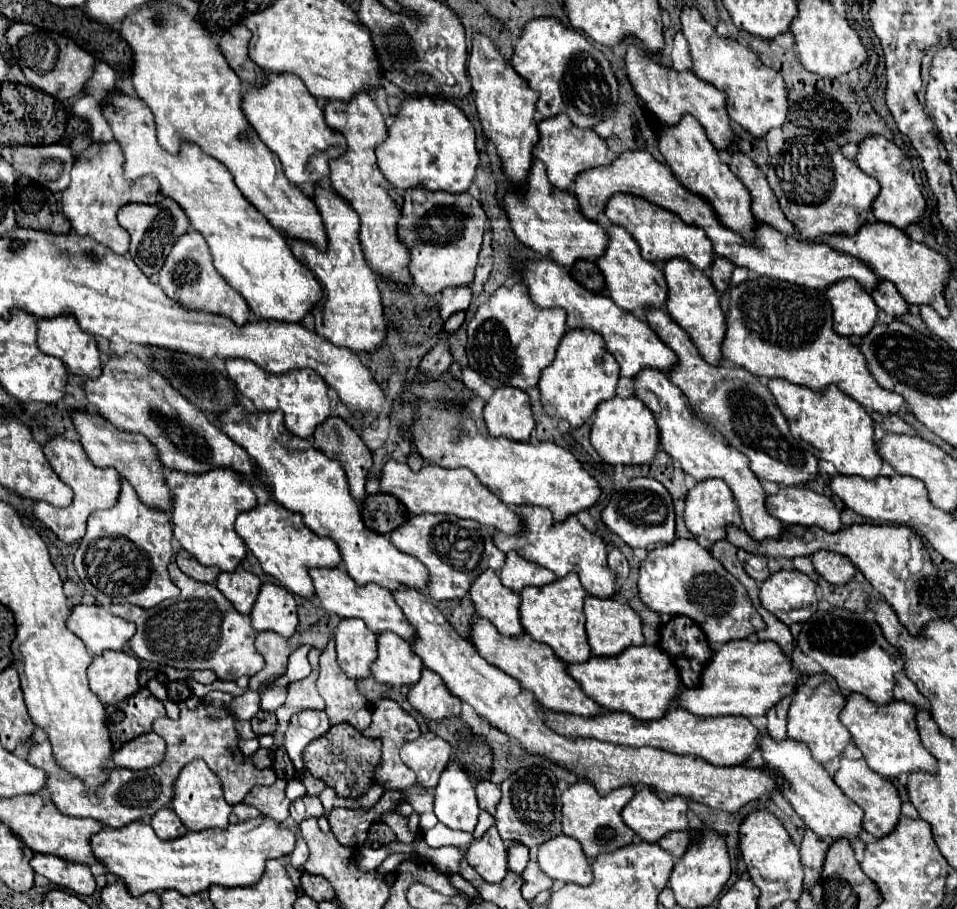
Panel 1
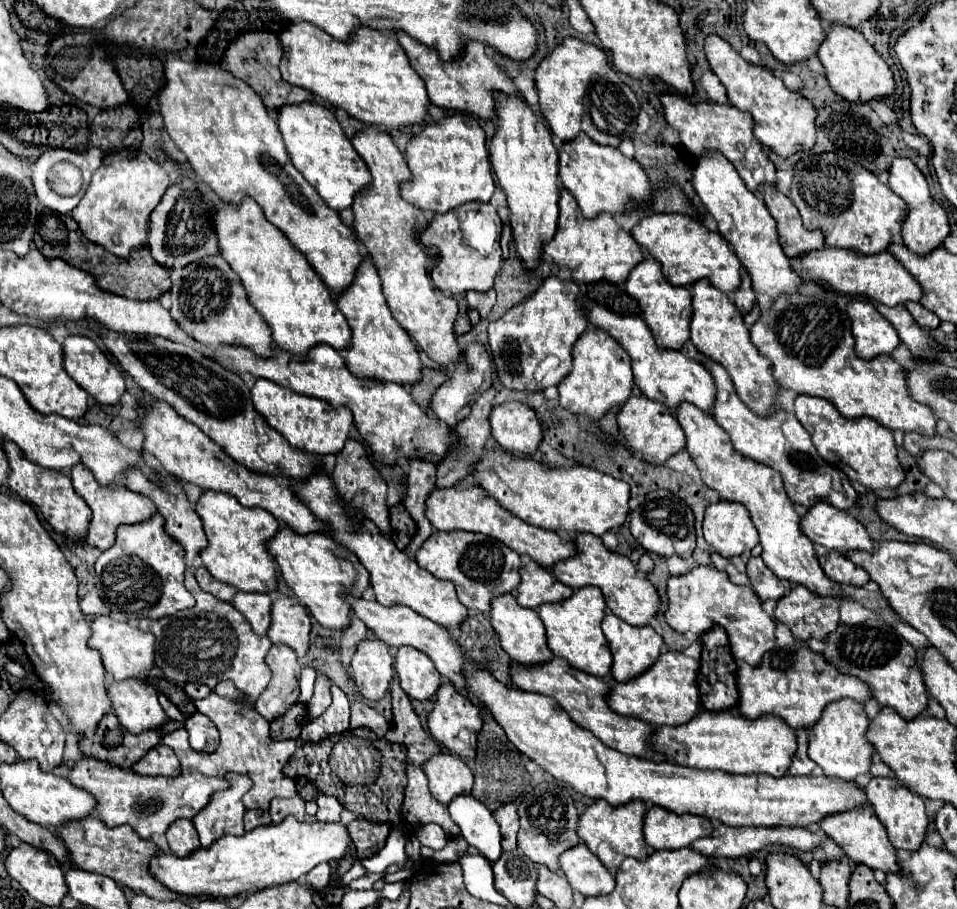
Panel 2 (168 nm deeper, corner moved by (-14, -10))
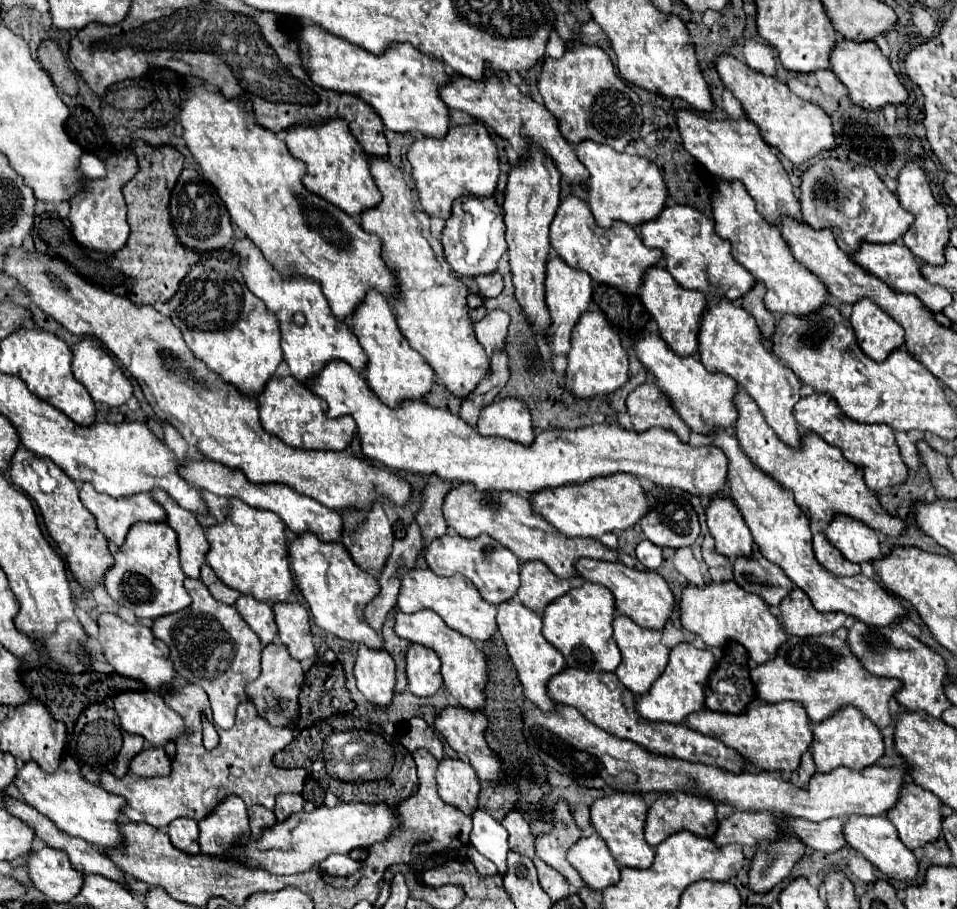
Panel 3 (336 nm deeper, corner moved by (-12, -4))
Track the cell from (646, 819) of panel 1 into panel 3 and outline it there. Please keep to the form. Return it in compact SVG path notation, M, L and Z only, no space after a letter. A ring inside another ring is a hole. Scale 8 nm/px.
M674 792L674 794L662 794L648 810L648 818L646 818L646 826L644 826L644 834L646 834L646 842L654 848L658 846L664 838L680 832L680 830L688 830L694 836L700 838L710 838L716 832L718 820L716 820L716 806L712 800L708 798L698 798L692 794L684 794L684 792Z

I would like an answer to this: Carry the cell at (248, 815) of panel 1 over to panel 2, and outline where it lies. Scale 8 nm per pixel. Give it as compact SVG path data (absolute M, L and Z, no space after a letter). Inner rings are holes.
M248 810L246 816L244 816L246 830L254 830L254 828L266 826L266 824L272 824L272 818L266 810Z

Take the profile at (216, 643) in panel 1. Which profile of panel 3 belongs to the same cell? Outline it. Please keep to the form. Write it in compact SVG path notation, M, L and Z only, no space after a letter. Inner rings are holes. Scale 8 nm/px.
M186 578L186 590L192 596L192 604L180 612L154 618L152 632L170 648L170 660L174 670L180 672L190 684L198 684L206 690L212 704L214 724L220 728L234 726L236 706L248 702L246 684L260 676L260 652L262 642L244 622L234 606L218 602L204 582Z

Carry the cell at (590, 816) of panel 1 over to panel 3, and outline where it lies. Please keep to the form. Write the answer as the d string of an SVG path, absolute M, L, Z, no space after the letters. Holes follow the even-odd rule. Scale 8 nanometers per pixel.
M616 792L610 796L598 798L590 806L590 824L594 832L608 844L612 858L620 868L648 868L654 860L654 848L644 840L644 820L646 820L648 804L640 794L632 792Z

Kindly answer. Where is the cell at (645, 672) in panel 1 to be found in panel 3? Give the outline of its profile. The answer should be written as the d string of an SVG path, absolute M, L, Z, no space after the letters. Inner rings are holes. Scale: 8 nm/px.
M678 644L670 650L670 660L662 676L642 696L636 696L636 712L652 722L680 724L692 712L704 708L704 684L708 674L716 668L716 656L710 650L698 650L692 644Z

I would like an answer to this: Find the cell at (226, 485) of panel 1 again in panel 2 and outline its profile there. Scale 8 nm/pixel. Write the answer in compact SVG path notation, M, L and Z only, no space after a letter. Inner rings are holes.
M204 492L196 504L196 512L202 518L202 526L208 538L208 548L202 550L200 558L210 574L242 592L268 594L276 590L276 564L270 556L266 542L278 532L278 520L262 508L244 508L230 494Z

